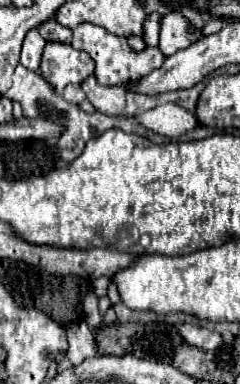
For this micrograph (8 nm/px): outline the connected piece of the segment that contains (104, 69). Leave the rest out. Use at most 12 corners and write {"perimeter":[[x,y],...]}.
{"perimeter":[[100,26],[74,28],[72,46],[96,62],[104,86],[138,80],[162,66],[160,48],[132,52]]}

